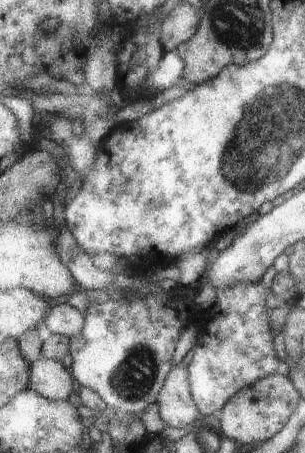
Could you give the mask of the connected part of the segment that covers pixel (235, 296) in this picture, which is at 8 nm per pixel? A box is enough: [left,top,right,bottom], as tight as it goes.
[189,281,285,416]

